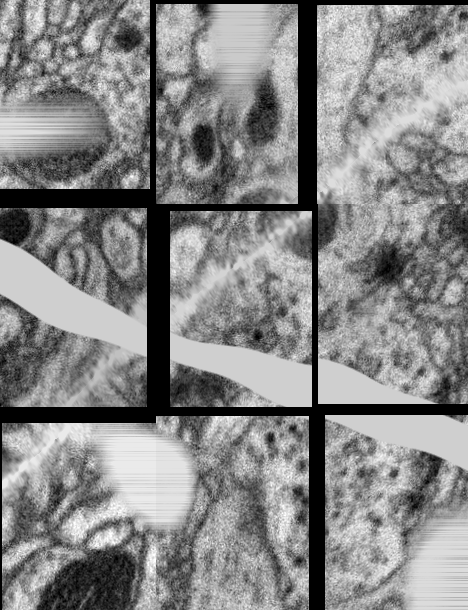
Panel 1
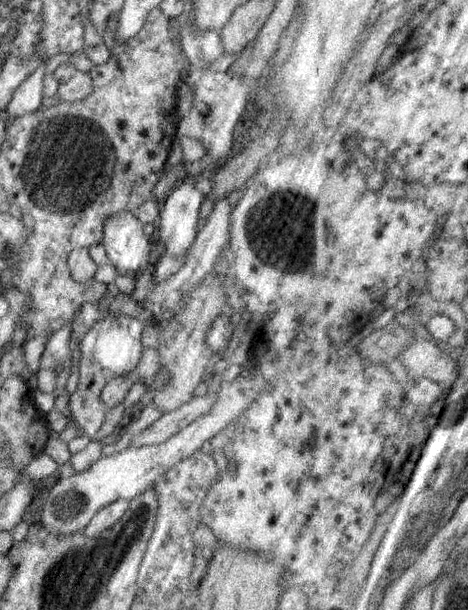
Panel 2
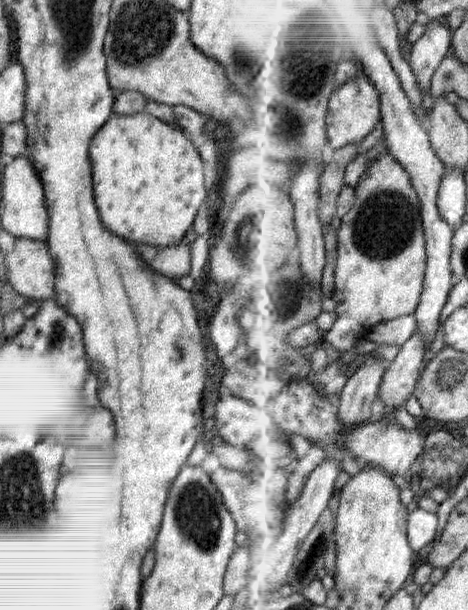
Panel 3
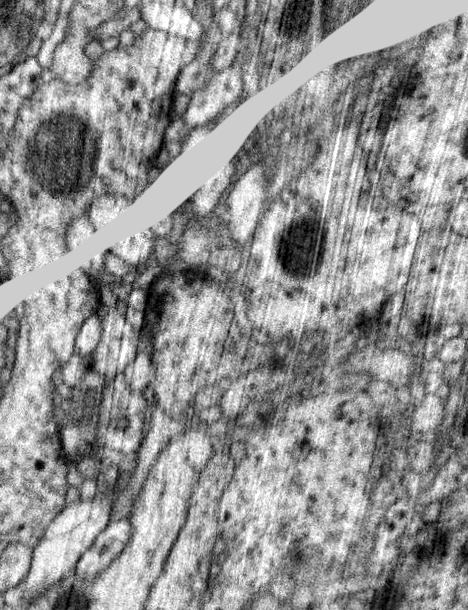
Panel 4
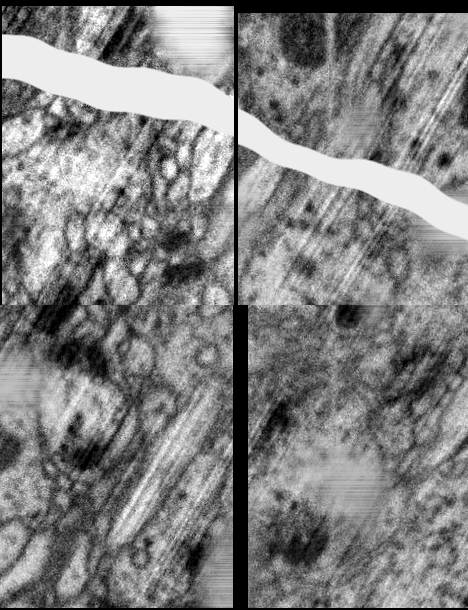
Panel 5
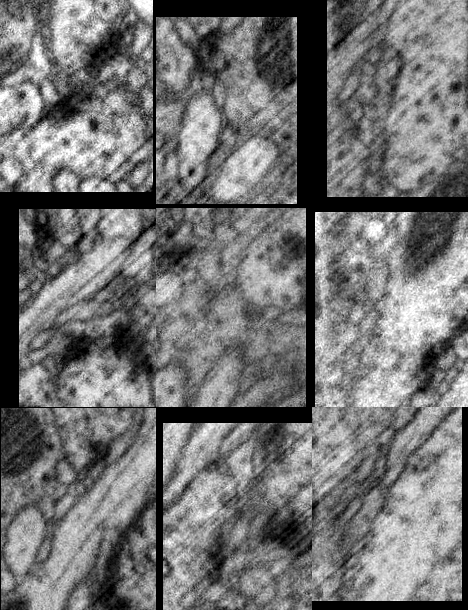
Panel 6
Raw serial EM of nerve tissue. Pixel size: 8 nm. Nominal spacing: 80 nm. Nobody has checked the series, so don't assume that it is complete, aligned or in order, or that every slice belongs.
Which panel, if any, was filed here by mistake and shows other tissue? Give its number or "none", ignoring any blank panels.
3

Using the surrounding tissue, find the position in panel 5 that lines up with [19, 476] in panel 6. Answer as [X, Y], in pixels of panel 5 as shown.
[7, 481]

